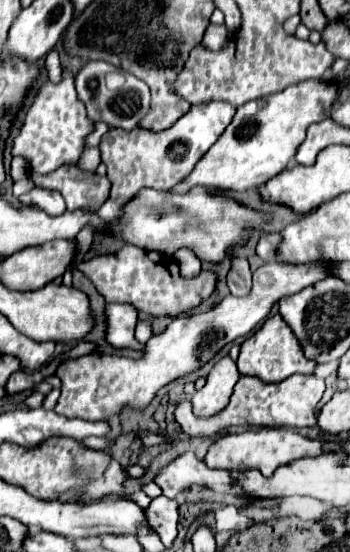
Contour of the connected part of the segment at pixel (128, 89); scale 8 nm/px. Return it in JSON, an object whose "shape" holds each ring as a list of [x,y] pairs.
{"shape":[[[88,62],[76,74],[76,94],[88,110],[88,118],[106,122],[110,128],[132,130],[150,108],[150,88],[136,76],[108,62]]]}

